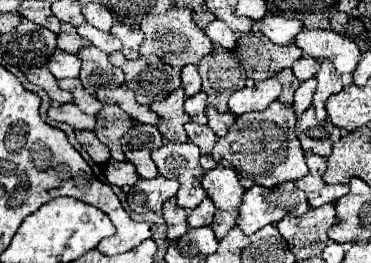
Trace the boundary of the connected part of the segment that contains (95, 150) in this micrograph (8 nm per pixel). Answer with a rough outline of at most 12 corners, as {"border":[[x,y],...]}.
{"border":[[76,132],[76,140],[96,164],[110,160],[110,150],[94,132]]}

